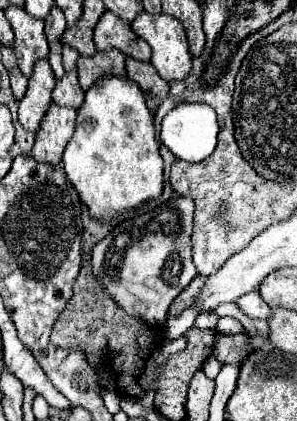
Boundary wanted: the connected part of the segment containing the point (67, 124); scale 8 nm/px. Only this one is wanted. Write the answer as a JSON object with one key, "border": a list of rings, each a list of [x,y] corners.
{"border":[[[51,103],[35,135],[35,145],[31,151],[33,159],[51,165],[59,163],[63,149],[73,135],[73,129],[75,129],[75,109]]]}

